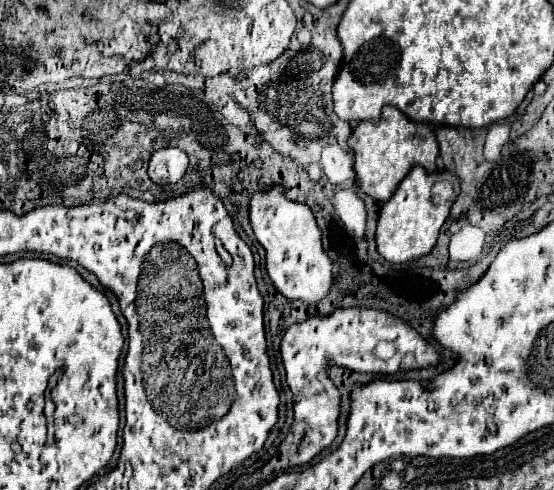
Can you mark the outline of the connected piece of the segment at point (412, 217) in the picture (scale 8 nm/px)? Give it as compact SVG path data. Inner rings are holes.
M414 166L408 172L408 176L402 180L402 184L398 186L394 196L380 208L380 218L378 218L378 228L376 228L376 244L378 244L380 256L392 264L400 264L400 262L416 260L416 258L428 254L434 248L434 244L438 240L438 232L444 226L458 194L460 194L460 180L456 174L446 172L446 170L444 172L426 172L422 166ZM440 180L446 180L454 186L454 196L450 196L448 202L444 202L444 204L434 204L432 188Z

